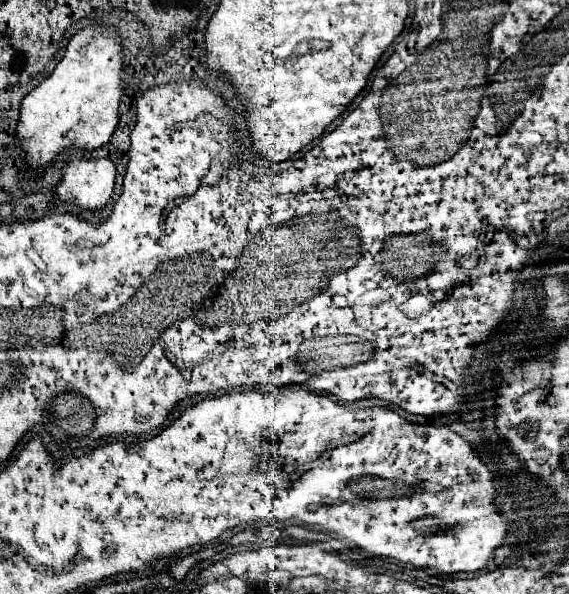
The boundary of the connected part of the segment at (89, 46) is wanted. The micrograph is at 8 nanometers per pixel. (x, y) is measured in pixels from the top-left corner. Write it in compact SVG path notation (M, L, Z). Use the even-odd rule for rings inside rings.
M91 24L81 28L69 40L67 52L55 66L53 74L33 88L21 102L17 136L31 168L43 168L67 146L95 150L109 142L119 126L123 66L125 42L119 30L109 24Z

